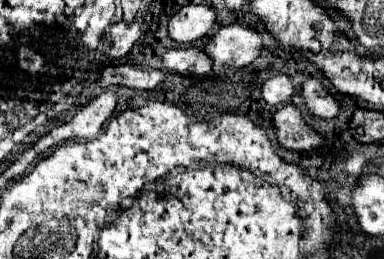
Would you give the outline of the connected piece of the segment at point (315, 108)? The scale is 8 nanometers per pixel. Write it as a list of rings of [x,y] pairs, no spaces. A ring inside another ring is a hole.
[[[307,79],[301,85],[301,97],[307,113],[315,119],[333,119],[339,111],[339,101],[317,79]]]

